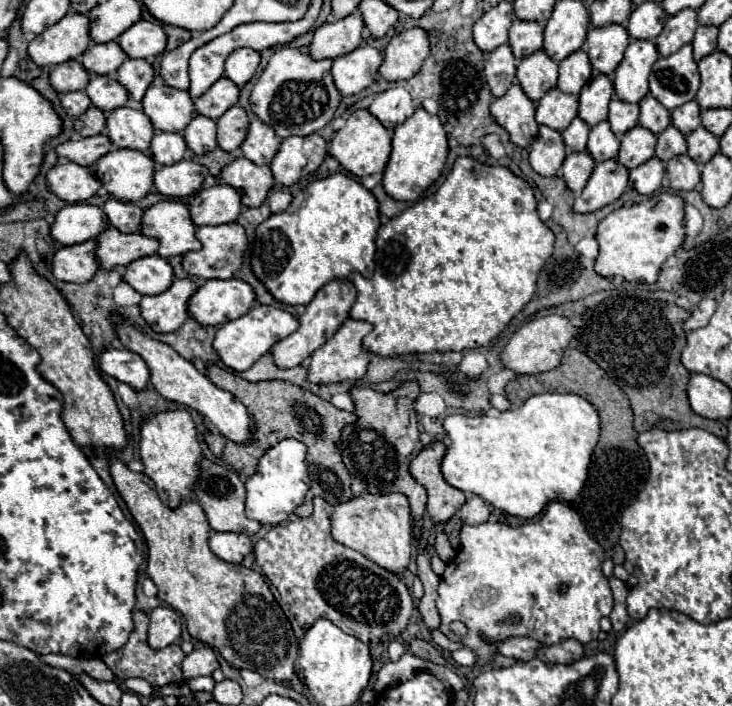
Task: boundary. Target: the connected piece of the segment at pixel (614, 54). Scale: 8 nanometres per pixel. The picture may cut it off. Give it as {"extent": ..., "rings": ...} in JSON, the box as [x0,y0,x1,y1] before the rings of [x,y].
{"extent":[585,24,629,74],"rings":[[[621,24],[607,26],[591,26],[587,32],[585,50],[589,54],[591,66],[597,72],[613,74],[613,70],[623,60],[623,52],[629,46],[629,32]]]}

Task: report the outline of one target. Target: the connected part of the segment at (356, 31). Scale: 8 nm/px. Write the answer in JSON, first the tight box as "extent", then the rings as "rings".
{"extent":[309,12,363,60],"rings":[[[353,12],[345,18],[325,22],[315,30],[313,42],[309,46],[309,54],[315,60],[321,58],[339,58],[343,54],[349,54],[363,42],[363,16],[359,12]]]}

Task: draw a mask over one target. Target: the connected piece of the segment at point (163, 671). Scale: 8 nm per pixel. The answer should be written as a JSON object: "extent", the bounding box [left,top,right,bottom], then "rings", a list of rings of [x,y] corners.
{"extent":[103,610,185,688],"rings":[[[135,610],[133,612],[133,622],[135,622],[135,628],[127,640],[125,646],[121,646],[119,650],[111,652],[111,654],[105,654],[103,656],[103,662],[115,672],[117,678],[143,678],[147,680],[153,688],[159,688],[159,686],[165,686],[165,684],[181,684],[183,682],[183,674],[181,674],[181,660],[185,658],[183,650],[179,648],[179,644],[171,644],[163,650],[151,650],[147,646],[147,622],[149,622],[149,616],[145,612],[139,612]]]}

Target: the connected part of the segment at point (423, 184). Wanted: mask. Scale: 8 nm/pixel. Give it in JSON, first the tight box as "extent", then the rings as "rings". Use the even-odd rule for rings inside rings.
{"extent":[383,106,447,200],"rings":[[[419,106],[407,122],[393,130],[393,150],[383,172],[383,188],[395,200],[417,200],[439,178],[447,160],[447,132],[435,114]]]}

